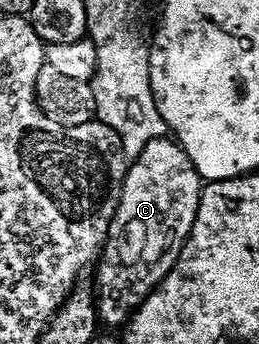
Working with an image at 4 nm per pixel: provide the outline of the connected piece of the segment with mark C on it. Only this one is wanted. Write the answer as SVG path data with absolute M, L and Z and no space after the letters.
M169 136L151 140L137 158L128 163L120 194L116 195L115 216L109 225L109 232L99 254L101 271L97 274L95 305L97 317L109 326L124 327L130 314L143 304L143 300L171 272L179 260L179 252L189 239L191 228L201 199L203 179L191 164L187 152Z

